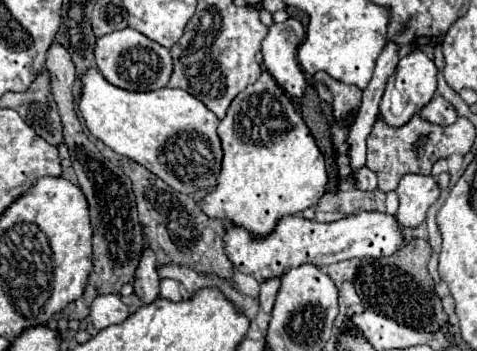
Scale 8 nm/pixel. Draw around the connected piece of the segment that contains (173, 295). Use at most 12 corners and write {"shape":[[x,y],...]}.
{"shape":[[174,279],[160,281],[160,297],[180,301],[178,283]]}

